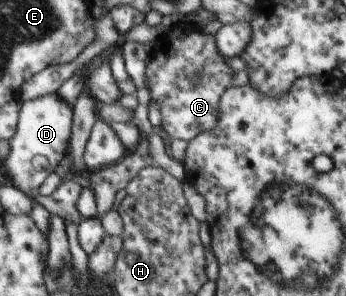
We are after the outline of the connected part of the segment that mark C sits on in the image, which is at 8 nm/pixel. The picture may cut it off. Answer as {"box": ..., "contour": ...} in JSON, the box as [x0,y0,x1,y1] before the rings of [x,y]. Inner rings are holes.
{"box":[146,24,236,143],"contour":[[[181,24],[177,27],[175,33],[167,37],[167,46],[148,62],[146,74],[151,98],[163,115],[163,129],[173,139],[187,140],[189,143],[206,131],[215,130],[221,121],[221,100],[232,86],[232,77],[236,73],[230,67],[228,57],[222,56],[216,36],[208,36],[204,30],[193,25]]]}

